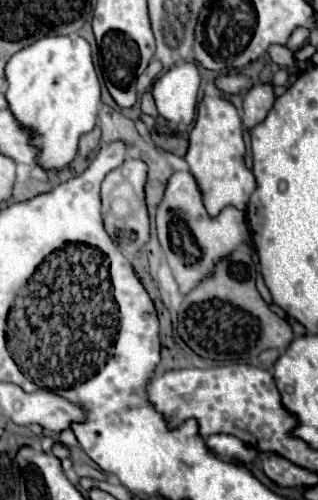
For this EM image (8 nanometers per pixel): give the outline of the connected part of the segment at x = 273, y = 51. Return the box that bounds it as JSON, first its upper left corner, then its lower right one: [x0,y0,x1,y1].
[269,45,293,65]

